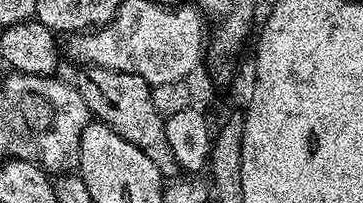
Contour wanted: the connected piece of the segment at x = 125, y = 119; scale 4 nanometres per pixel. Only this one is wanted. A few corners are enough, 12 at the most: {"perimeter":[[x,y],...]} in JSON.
{"perimeter":[[76,70],[90,114],[135,143],[162,177],[179,170],[165,118],[139,75]]}

